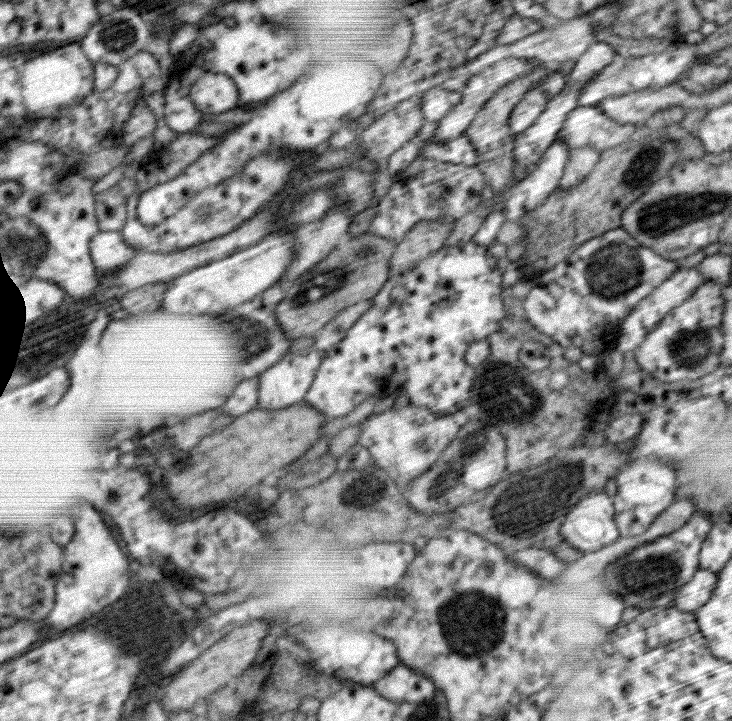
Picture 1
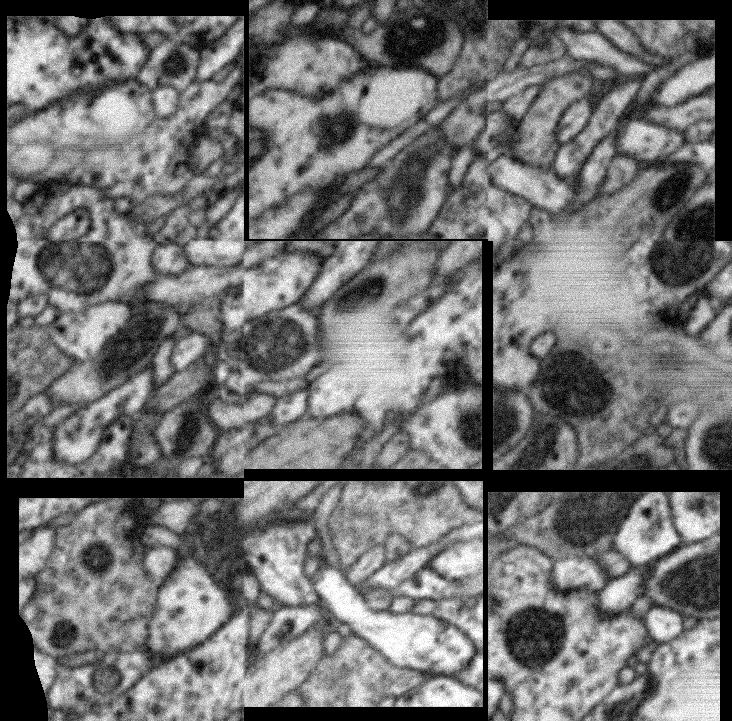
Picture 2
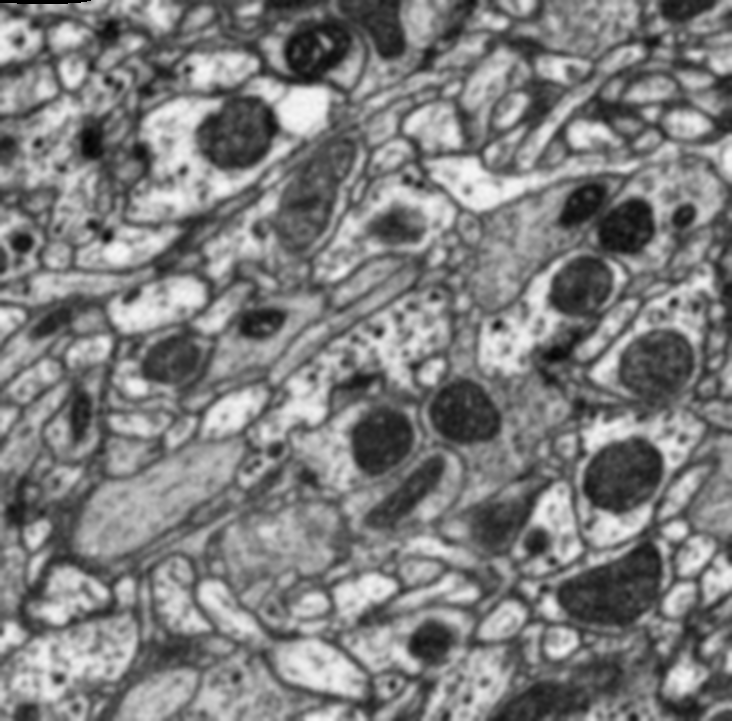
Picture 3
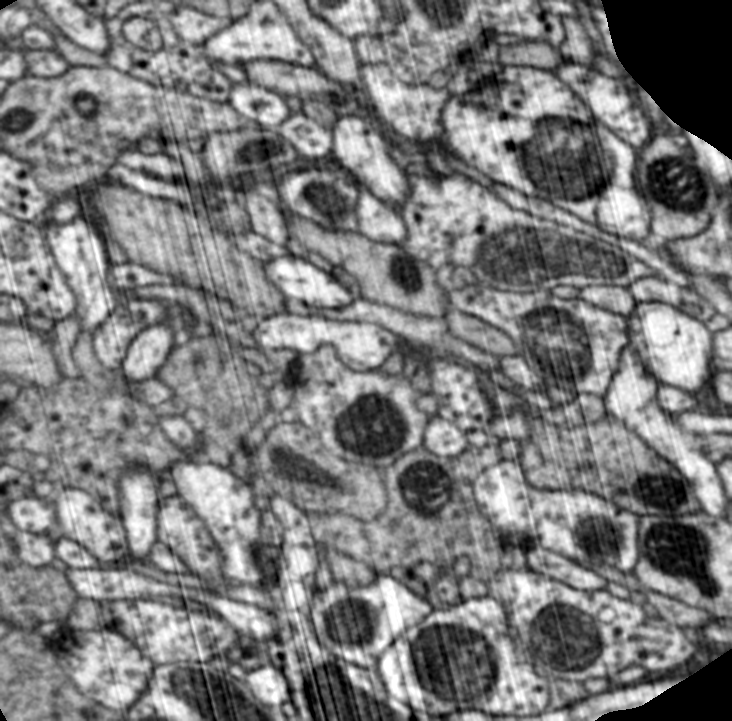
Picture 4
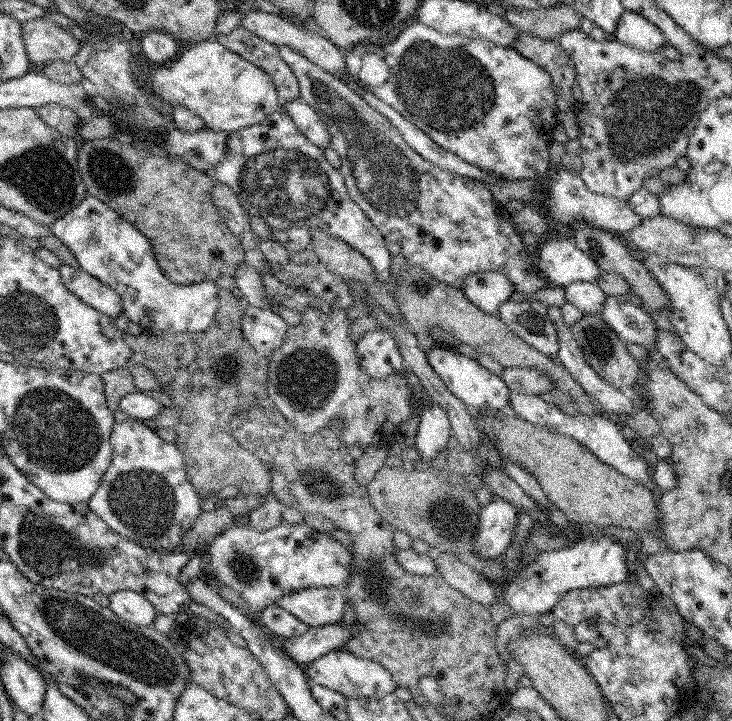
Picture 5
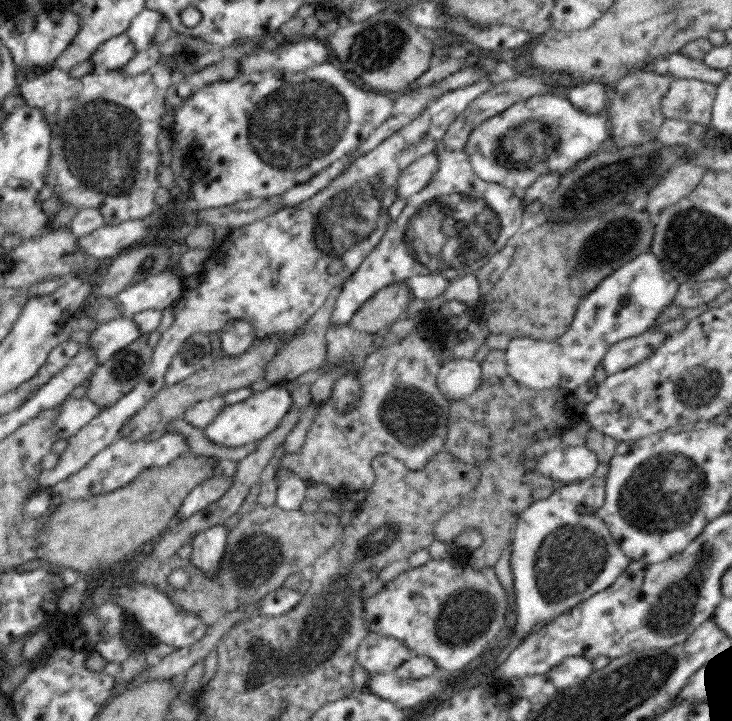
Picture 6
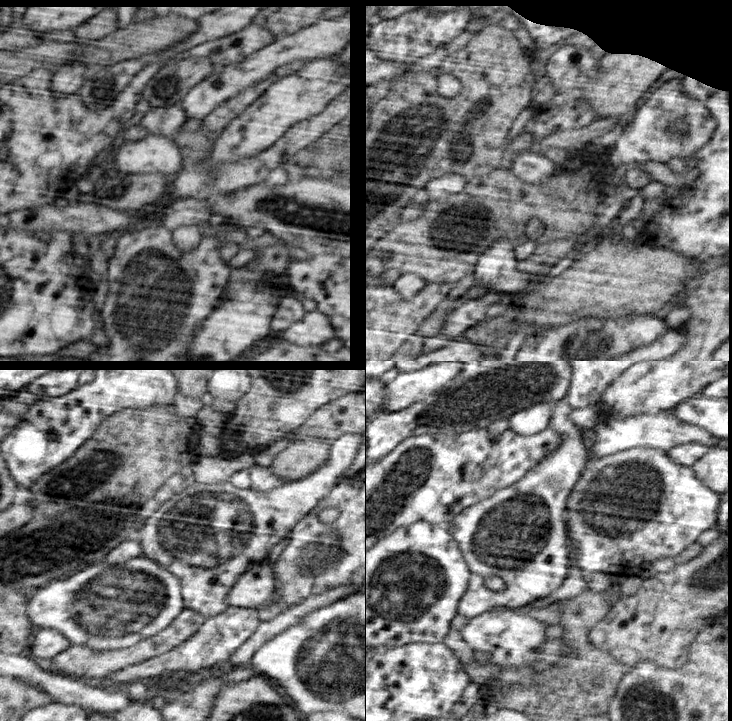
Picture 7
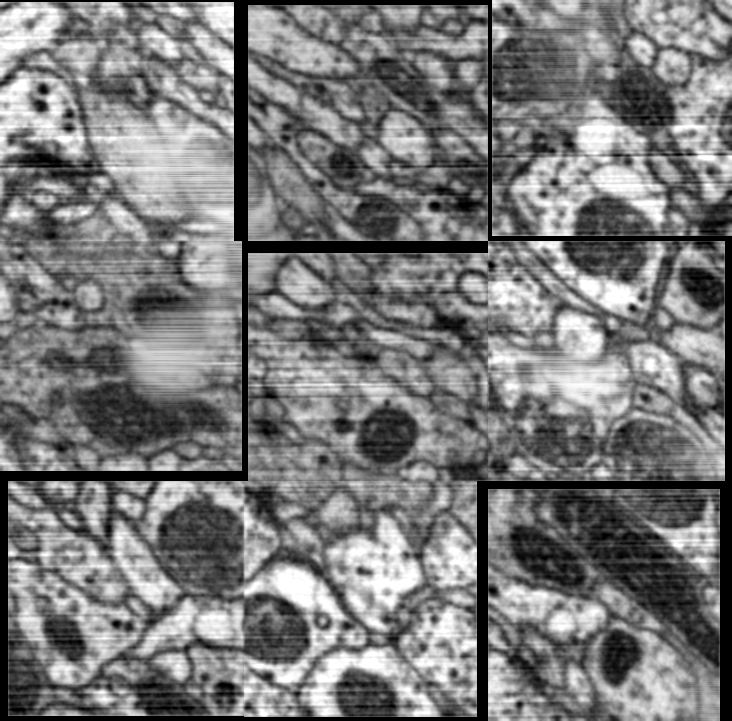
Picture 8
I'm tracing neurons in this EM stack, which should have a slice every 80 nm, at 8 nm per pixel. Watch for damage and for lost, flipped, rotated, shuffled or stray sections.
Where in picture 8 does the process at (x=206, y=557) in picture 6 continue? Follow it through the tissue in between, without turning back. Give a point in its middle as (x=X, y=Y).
(x=205, y=265)

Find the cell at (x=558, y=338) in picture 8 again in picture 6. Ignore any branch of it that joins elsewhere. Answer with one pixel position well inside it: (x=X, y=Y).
(x=414, y=178)

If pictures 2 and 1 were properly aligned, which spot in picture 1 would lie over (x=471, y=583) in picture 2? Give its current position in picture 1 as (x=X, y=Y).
(x=403, y=592)

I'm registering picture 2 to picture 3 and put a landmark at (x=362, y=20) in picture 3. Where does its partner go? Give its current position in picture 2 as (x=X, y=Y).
(x=451, y=7)

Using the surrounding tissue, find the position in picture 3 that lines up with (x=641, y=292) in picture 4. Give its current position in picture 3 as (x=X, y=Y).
(x=390, y=130)

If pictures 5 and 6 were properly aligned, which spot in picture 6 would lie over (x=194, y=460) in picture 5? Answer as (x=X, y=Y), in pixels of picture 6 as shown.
(x=520, y=515)

